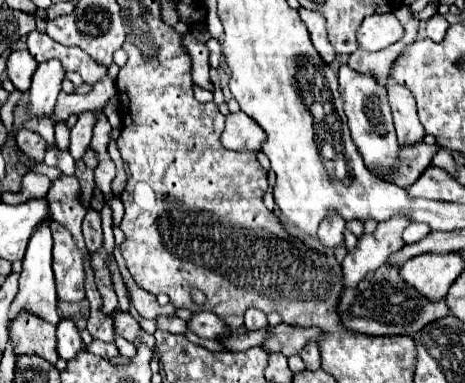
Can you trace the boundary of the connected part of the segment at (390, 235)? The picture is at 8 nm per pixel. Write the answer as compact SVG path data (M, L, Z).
M393 217L393 221L383 221L371 235L363 235L359 245L347 253L343 261L343 287L355 289L367 273L375 271L385 263L389 253L403 247L401 229L409 225L407 217Z

